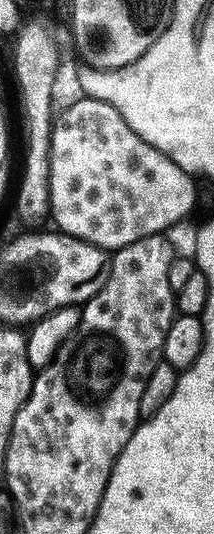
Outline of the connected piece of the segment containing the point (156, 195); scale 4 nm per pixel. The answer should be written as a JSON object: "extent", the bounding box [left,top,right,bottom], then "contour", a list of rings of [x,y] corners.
{"extent":[46,95,197,251],"contour":[[[87,95],[81,96],[81,98],[81,101],[74,102],[61,117],[59,114],[55,118],[50,144],[46,149],[46,152],[48,152],[48,166],[46,166],[48,174],[48,204],[50,206],[50,217],[56,220],[55,228],[61,233],[67,233],[70,237],[76,237],[79,241],[89,241],[91,245],[96,245],[105,251],[115,251],[117,249],[125,249],[130,243],[134,243],[143,237],[155,237],[163,234],[168,231],[164,229],[178,224],[191,211],[192,204],[196,201],[197,182],[192,174],[187,173],[182,167],[178,167],[178,163],[174,163],[165,153],[158,151],[150,143],[146,143],[146,139],[139,137],[130,127],[130,123],[126,123],[126,119],[122,119],[120,112],[110,103],[99,101]]]}

